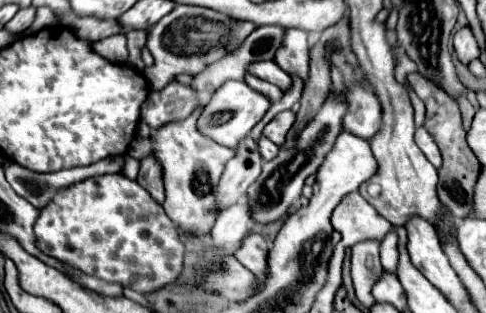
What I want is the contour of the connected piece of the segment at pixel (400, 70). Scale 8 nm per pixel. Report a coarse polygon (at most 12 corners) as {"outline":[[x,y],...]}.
{"outline":[[398,42],[395,78],[405,84],[407,74],[416,72],[414,61],[407,57]]}

